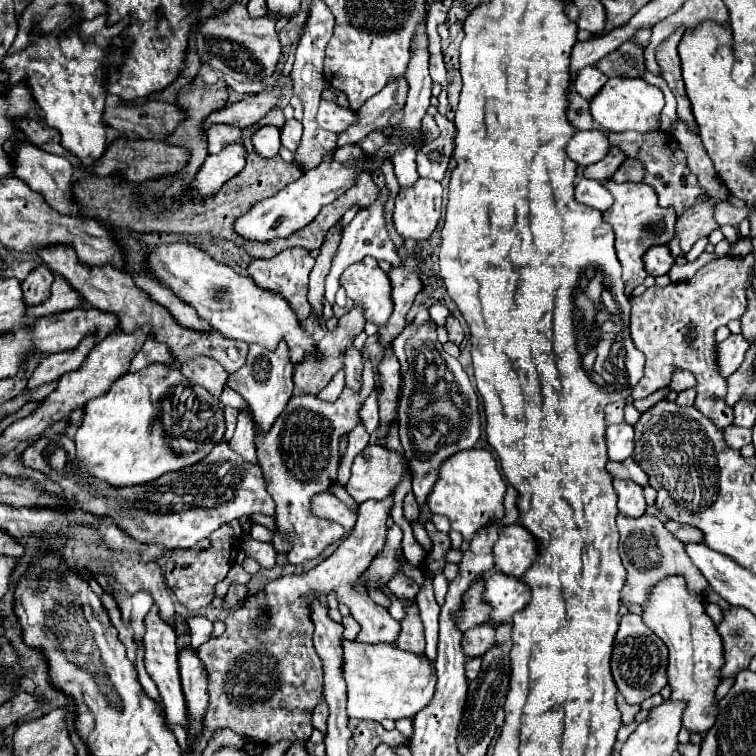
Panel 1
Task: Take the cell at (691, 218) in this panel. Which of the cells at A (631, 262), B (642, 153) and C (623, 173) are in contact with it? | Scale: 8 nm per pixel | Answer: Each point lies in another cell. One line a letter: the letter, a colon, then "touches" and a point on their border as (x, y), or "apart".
A: touches (675, 226)
B: touches (689, 208)
C: apart

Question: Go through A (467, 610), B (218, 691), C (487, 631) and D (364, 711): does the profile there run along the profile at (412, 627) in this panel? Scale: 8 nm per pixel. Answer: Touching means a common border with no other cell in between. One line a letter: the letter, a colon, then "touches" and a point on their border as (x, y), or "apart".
A: apart
B: touches (398, 633)
C: apart
D: touches (407, 650)

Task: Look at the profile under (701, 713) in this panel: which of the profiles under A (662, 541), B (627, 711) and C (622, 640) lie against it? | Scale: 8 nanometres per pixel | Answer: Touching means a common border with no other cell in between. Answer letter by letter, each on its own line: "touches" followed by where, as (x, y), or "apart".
A: touches (669, 576)
B: apart
C: touches (662, 642)

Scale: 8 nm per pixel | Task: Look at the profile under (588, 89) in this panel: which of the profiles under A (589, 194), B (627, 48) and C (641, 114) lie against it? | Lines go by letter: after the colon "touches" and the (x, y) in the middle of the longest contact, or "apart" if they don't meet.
A: apart
B: touches (600, 71)
C: touches (599, 90)

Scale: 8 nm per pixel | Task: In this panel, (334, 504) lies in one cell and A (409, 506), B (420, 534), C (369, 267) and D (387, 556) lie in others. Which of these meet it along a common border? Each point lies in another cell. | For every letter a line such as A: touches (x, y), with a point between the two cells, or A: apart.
A: apart
B: apart
C: apart
D: apart

